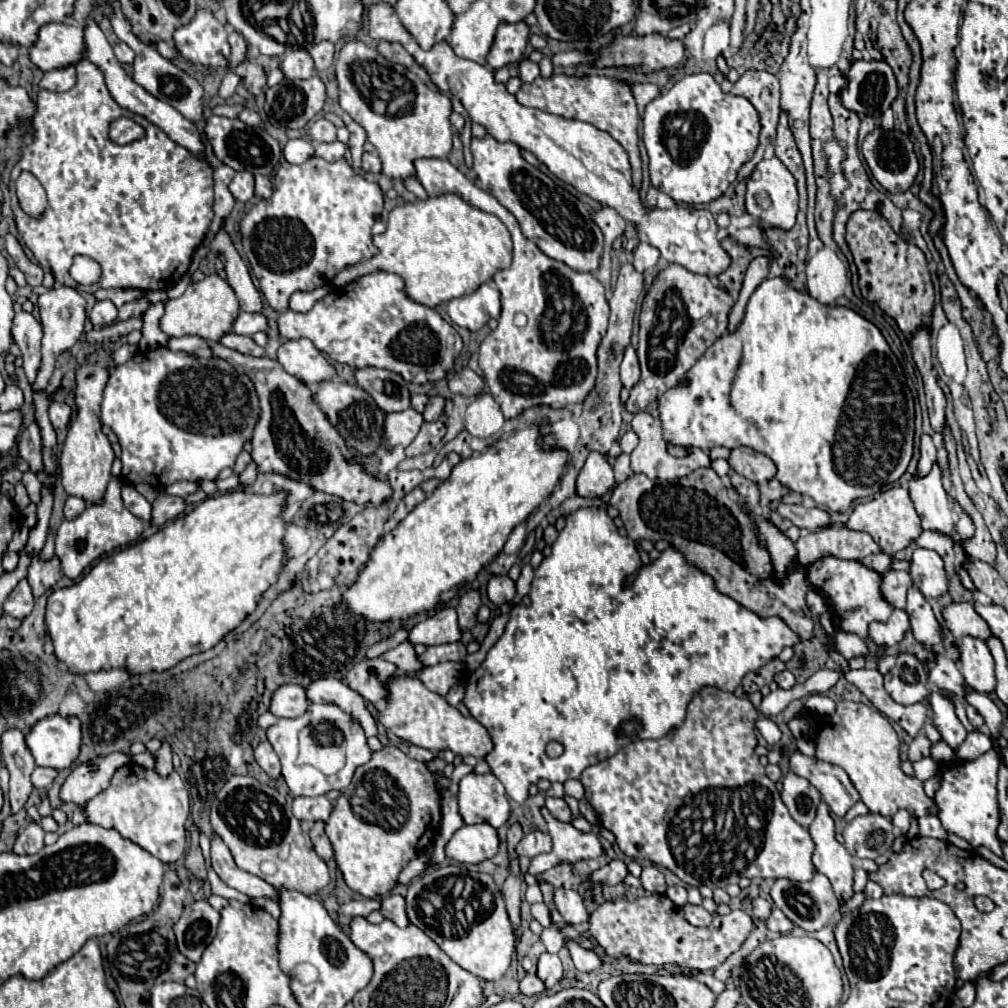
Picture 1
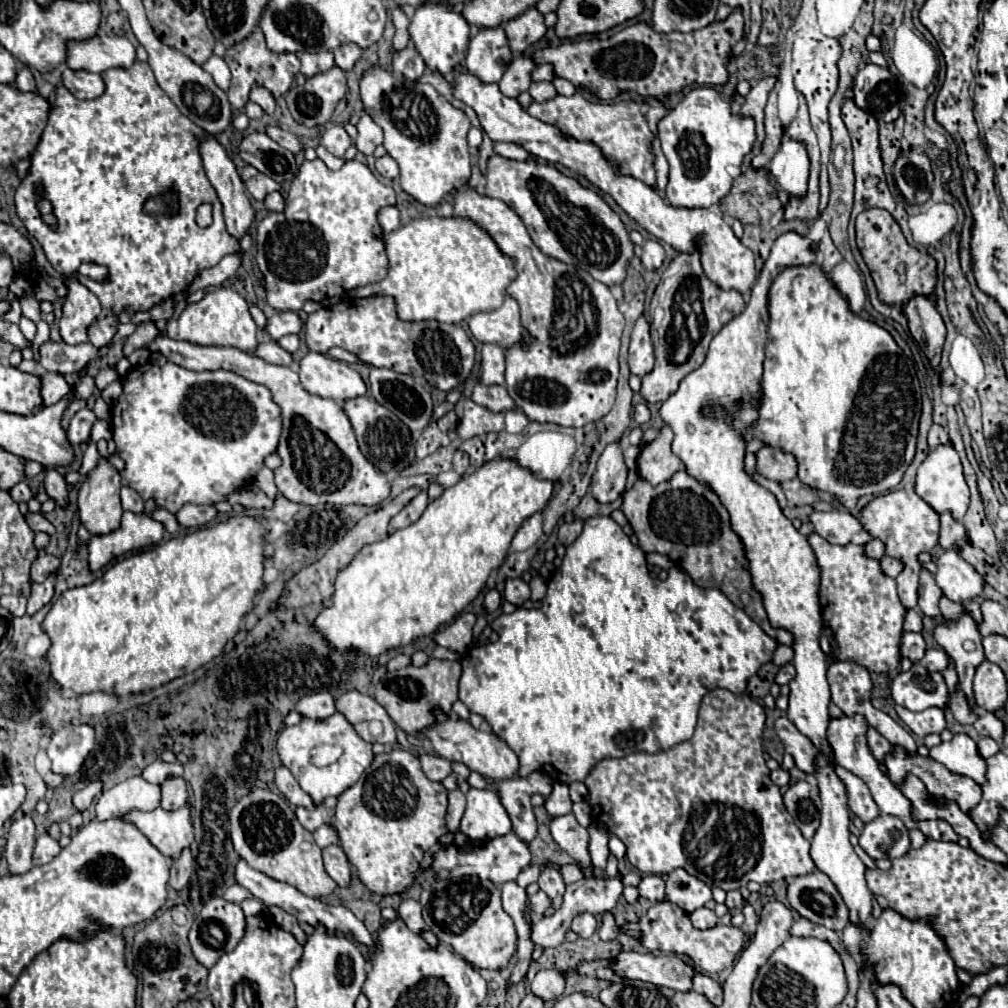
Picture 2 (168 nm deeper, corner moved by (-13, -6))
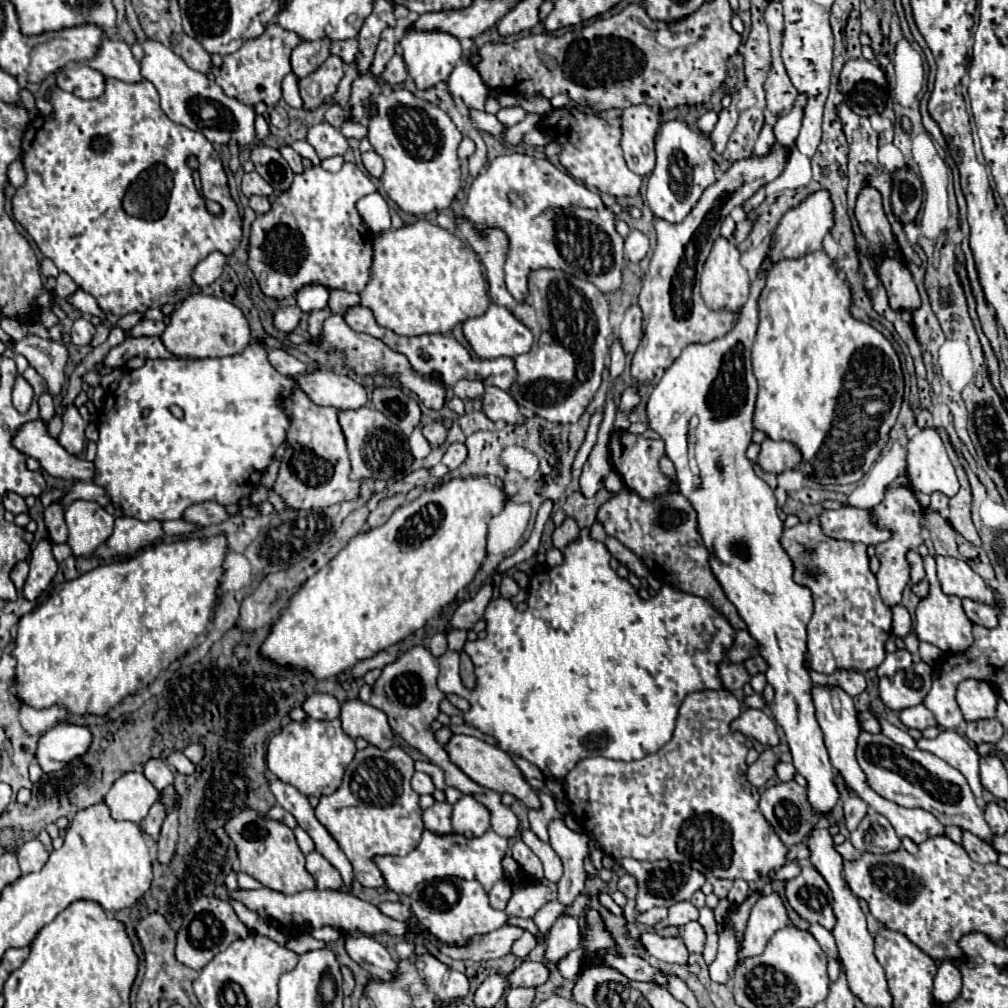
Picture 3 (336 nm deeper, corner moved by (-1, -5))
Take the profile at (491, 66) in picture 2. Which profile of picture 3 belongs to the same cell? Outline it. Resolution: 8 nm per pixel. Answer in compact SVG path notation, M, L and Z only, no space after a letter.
M473 50L467 58L463 58L455 66L447 82L449 82L451 94L461 98L467 108L483 110L483 104L487 98L487 86L479 78L479 72L475 70L475 62L479 62L479 54Z

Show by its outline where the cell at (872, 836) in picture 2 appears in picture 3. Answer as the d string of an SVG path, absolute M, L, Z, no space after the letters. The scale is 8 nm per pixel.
M875 810L867 812L857 830L851 832L849 840L859 852L871 852L871 854L887 854L901 848L901 840L897 838L889 820L877 814Z

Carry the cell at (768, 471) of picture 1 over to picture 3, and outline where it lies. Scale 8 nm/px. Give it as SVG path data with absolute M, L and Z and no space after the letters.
M765 438L761 442L761 452L757 456L757 464L763 472L781 474L785 470L795 468L801 462L799 450L785 440L769 440Z

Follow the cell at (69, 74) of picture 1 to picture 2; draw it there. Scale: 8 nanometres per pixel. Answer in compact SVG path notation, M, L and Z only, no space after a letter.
M63 71L63 85L77 97L77 99L97 99L105 91L105 83L101 75L89 71Z

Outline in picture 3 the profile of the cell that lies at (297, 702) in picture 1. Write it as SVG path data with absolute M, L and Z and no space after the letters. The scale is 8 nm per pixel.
M317 692L317 694L311 694L311 698L303 702L303 710L307 716L315 720L333 720L339 716L339 702L329 694Z

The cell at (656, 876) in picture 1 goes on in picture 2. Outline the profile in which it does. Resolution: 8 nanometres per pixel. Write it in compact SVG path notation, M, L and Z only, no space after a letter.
M643 875L637 885L641 897L649 899L651 903L663 901L663 877L659 875Z

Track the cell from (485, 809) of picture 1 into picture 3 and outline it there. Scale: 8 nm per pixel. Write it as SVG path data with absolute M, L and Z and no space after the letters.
M463 794L453 804L451 826L453 832L459 832L465 838L477 838L491 828L491 812L469 794Z

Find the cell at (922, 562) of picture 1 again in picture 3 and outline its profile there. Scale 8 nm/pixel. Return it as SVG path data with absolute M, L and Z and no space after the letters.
M935 556L935 562L937 562L937 578L945 594L971 598L985 604L995 604L993 590L983 582L979 574L975 574L969 568L965 560L951 556Z

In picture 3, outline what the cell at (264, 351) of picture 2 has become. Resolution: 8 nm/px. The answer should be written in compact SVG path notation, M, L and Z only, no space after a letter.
M269 350L269 362L273 364L273 368L277 372L281 372L283 376L297 376L307 372L307 364L299 362L295 356L291 356L285 350Z

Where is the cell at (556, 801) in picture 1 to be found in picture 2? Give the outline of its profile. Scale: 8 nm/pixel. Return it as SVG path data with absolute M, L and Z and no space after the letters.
M573 813L555 817L551 821L551 835L555 843L573 857L573 861L581 867L585 877L593 877L593 863L589 857L589 833L585 827L581 827Z

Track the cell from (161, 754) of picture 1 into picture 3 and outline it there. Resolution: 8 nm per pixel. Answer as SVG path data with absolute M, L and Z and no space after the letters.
M155 802L155 806L151 806L147 818L141 822L143 832L149 834L153 840L157 840L165 816L167 816L167 808L165 808L165 804L163 804L163 802Z

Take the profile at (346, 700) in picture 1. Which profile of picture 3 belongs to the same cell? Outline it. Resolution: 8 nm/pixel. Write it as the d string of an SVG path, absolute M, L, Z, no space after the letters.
M345 700L341 704L341 724L343 732L351 738L363 738L369 744L375 744L381 750L393 746L393 732L387 722L387 716L373 708L371 704L355 700Z

